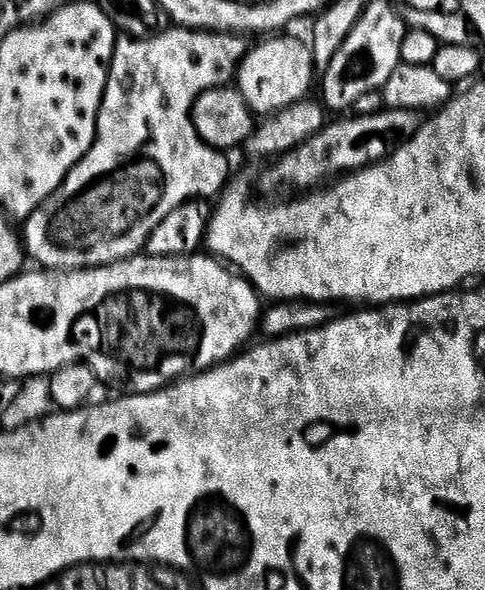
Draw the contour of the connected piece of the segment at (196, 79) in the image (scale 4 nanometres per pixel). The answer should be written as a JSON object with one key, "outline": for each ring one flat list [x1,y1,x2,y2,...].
{"outline":[[170,29,156,32,149,38,128,38,123,36,116,41,113,60,111,61,111,71,107,77,105,96,99,109,97,132,93,144,89,148,87,155,71,169,69,176,65,176,65,180,59,185,57,192,53,192,53,196,49,196,49,200,45,200,45,204,41,204,41,208,37,208,37,212,33,212,31,217,26,219,27,231,24,229,21,234,30,261,32,258,35,264,38,264,42,269,81,270,96,266,111,266,114,262,123,262,127,258,134,258,146,247,153,228,157,228,157,224,161,224,161,220,165,220,165,216,169,216,169,212,181,208,187,202,211,200,211,197,214,199,216,196,222,195,228,185,229,179,232,177,232,175,230,176,231,166,227,163,228,155,224,151,216,150,205,140,201,140,201,136,195,131,191,113,195,107,195,102,204,92,226,87,230,83,227,81,230,78,232,81,236,77,239,65,242,64,243,57,247,55,249,49,248,39,237,34,216,32,214,30]]}

